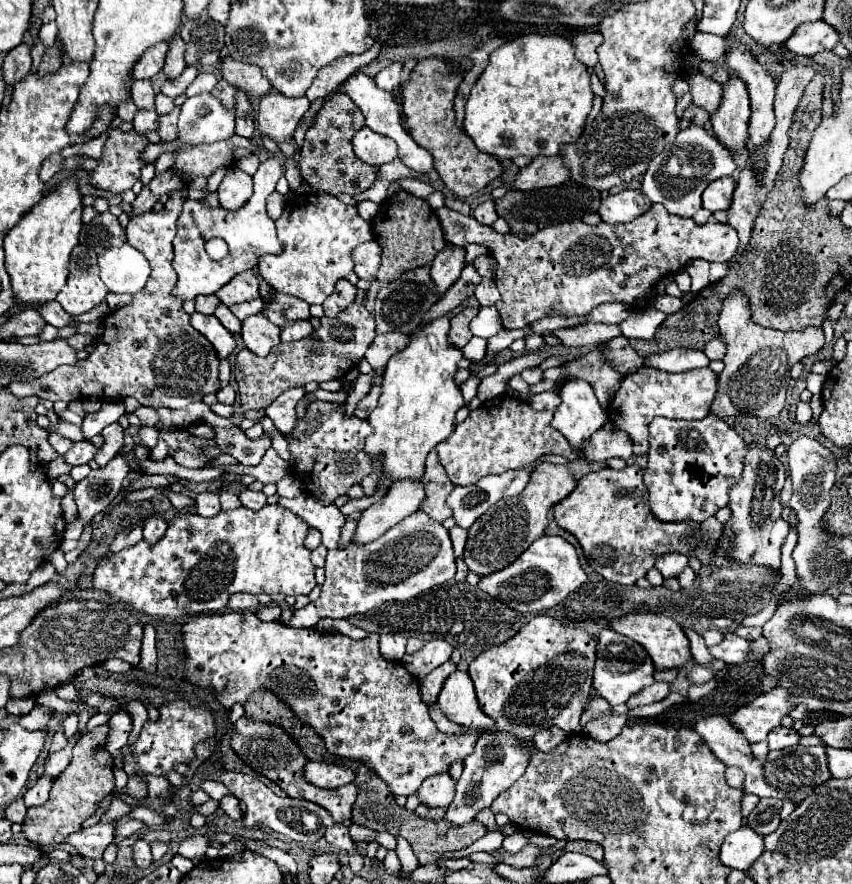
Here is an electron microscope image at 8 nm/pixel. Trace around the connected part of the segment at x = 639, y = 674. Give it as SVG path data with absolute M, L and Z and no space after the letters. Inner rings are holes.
M603 628L597 636L597 664L593 670L593 686L599 696L609 700L613 706L625 704L631 696L641 692L643 688L651 686L653 680L653 660L649 654L645 654L645 648L623 634L617 634L611 628Z

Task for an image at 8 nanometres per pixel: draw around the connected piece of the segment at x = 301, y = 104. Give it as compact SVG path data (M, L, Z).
M267 94L261 98L257 114L261 136L269 136L273 142L277 142L283 156L293 156L297 152L293 132L309 106L311 102L305 96L287 98L283 94Z

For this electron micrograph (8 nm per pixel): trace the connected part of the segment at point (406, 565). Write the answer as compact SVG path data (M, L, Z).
M301 494L299 498L279 498L279 506L291 510L305 524L315 526L323 536L323 544L327 546L327 578L321 586L321 596L315 602L309 602L305 608L295 610L289 626L313 628L321 618L349 618L353 614L365 614L383 602L415 598L423 590L445 584L455 576L455 552L449 532L441 522L433 520L423 510L407 516L373 542L351 542L341 548L339 540L345 516L335 504L323 506L315 498L309 498L309 494Z

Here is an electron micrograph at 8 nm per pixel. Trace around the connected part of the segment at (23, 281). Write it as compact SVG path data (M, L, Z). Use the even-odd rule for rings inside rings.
M67 178L63 180L51 194L47 194L33 210L29 210L17 226L5 236L5 268L11 276L17 302L19 304L41 304L55 300L55 296L61 292L61 288L67 284L67 262L71 250L79 244L79 232L83 228L83 196L79 192L79 182L77 178Z

